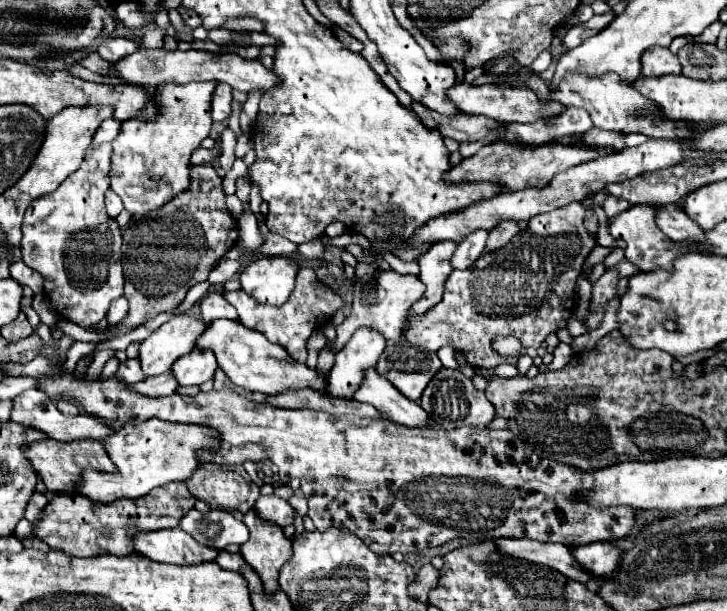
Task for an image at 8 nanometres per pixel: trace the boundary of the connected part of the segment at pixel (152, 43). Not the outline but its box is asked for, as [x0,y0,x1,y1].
[138,27,164,49]

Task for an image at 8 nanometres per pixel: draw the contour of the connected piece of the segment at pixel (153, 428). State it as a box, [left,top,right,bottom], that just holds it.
[78,419,222,503]

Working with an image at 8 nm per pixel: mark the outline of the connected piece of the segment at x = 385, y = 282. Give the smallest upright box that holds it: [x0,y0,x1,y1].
[332,271,424,353]

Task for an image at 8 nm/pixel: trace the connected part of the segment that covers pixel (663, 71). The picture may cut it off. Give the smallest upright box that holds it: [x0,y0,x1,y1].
[642,49,680,77]

